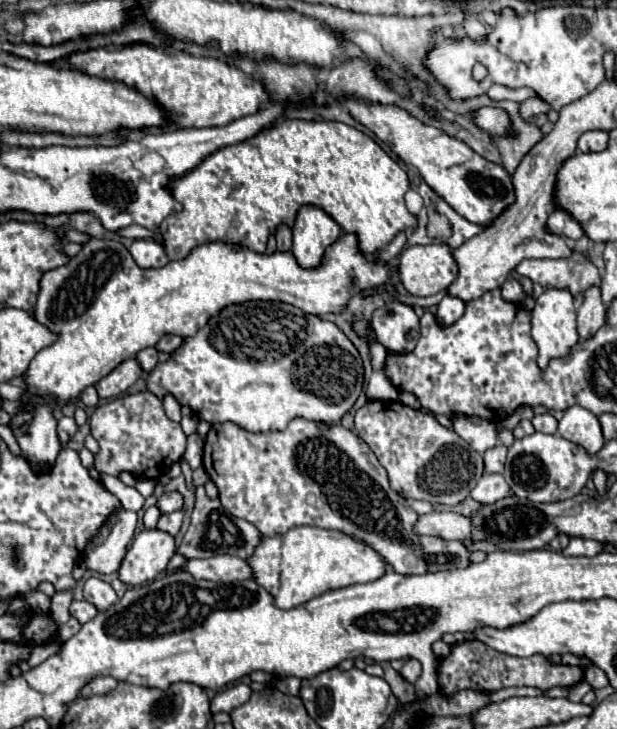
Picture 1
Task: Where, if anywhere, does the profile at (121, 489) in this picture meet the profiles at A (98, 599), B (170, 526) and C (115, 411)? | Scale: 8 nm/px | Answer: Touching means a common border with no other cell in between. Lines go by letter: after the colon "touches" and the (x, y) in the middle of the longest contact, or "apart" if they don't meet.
A: apart
B: apart
C: touches (110, 474)

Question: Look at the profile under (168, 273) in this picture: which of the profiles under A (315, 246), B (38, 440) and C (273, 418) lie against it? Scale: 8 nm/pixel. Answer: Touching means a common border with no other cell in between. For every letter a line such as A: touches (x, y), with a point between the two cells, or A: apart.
A: touches (322, 259)
B: touches (34, 413)
C: touches (254, 300)

